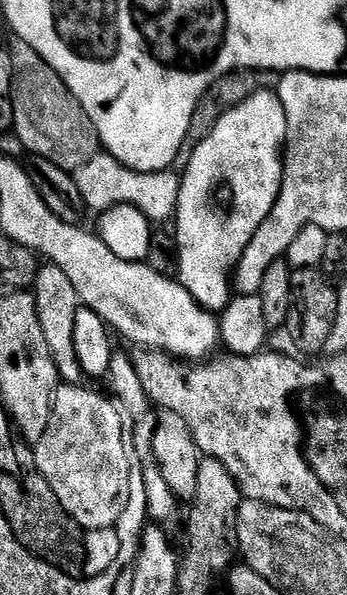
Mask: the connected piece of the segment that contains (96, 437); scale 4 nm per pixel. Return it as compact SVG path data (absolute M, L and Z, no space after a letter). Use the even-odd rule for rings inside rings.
M61 384L53 394L53 411L49 413L47 432L43 432L41 439L35 443L33 461L37 463L37 471L43 480L47 480L47 484L51 484L51 492L59 496L59 504L63 504L67 513L86 532L95 528L116 527L129 494L130 451L127 449L127 430L121 427L121 418L123 422L122 411L112 397L104 398L88 390L85 384Z

